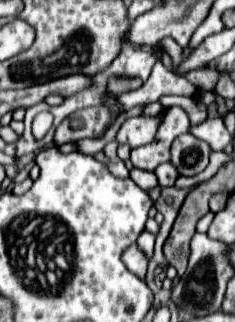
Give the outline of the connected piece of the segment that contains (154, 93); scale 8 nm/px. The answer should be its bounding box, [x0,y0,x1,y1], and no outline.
[117,62,197,114]

